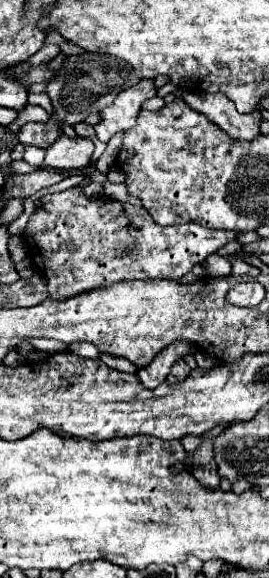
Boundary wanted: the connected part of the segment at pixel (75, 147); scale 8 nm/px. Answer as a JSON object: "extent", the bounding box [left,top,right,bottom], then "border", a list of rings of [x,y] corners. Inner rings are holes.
{"extent":[46,135,94,169],"border":[[[62,135],[46,149],[46,167],[50,169],[84,169],[94,153],[94,143],[86,137]]]}

